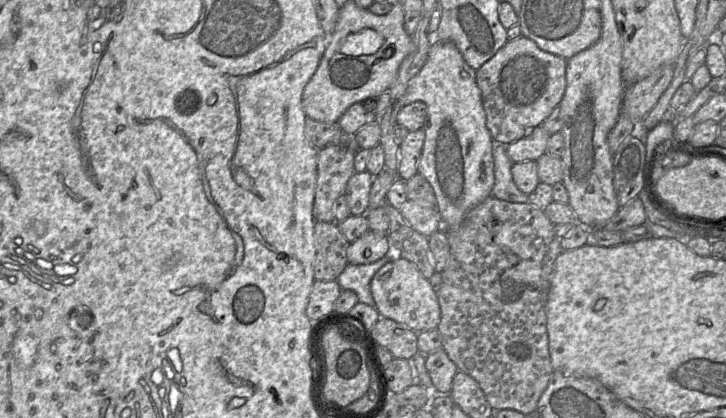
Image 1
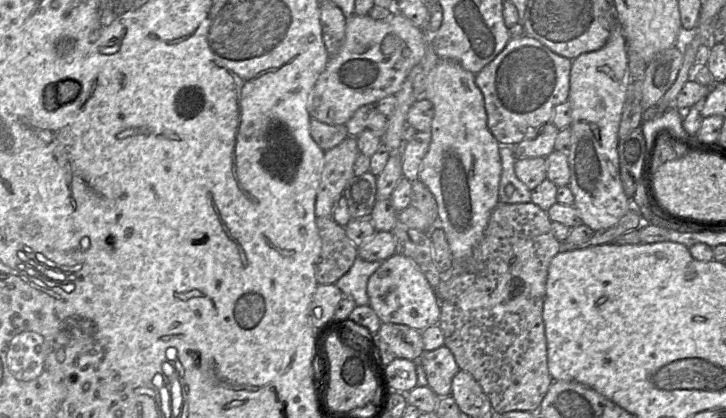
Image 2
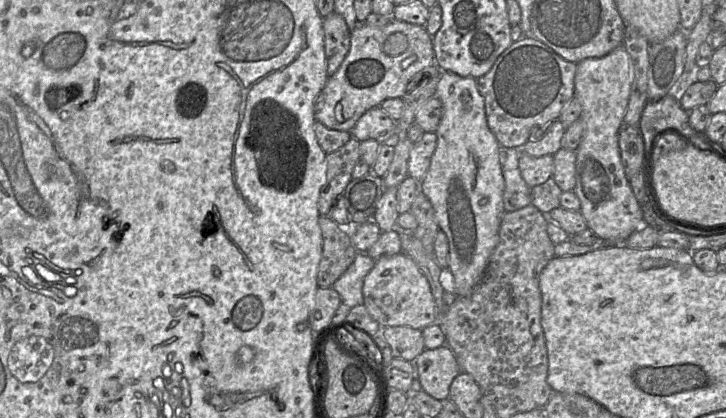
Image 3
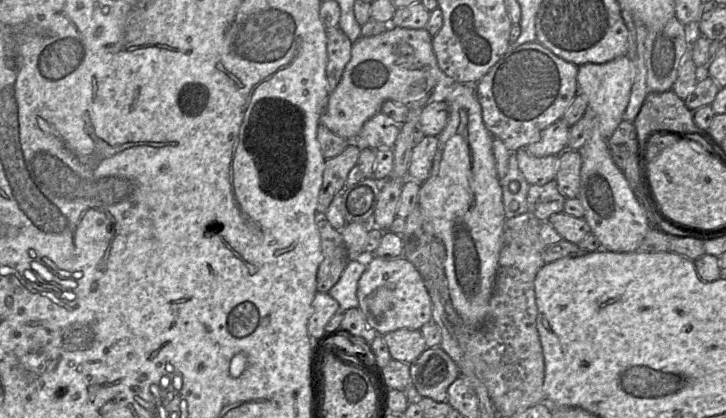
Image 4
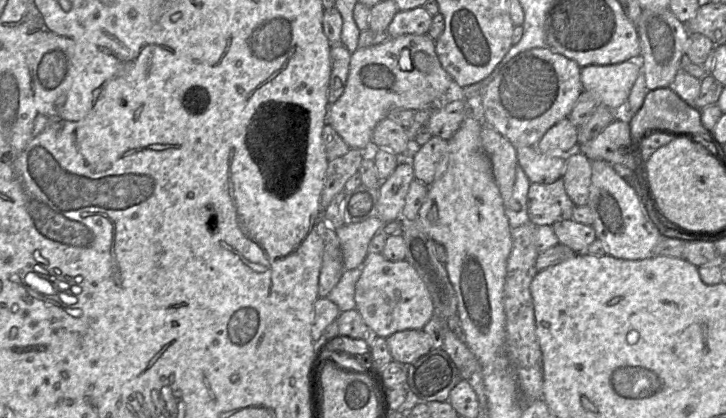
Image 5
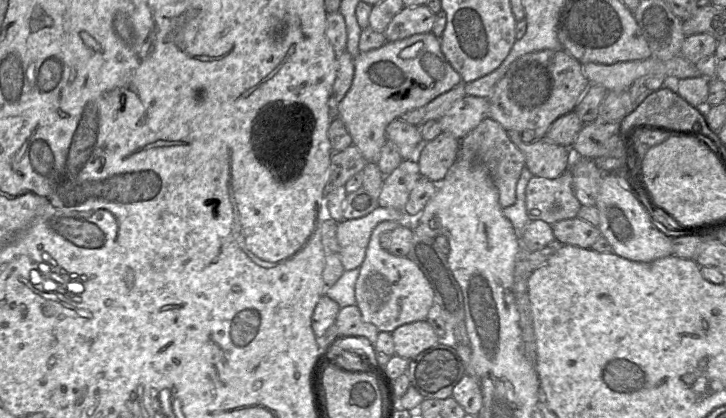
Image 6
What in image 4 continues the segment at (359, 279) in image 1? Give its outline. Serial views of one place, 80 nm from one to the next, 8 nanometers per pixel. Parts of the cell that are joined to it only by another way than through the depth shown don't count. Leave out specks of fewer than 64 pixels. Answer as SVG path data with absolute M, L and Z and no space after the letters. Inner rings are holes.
M365 255L362 259L349 261L337 283L329 290L328 294L339 303L341 310L358 307L358 281L366 268Z

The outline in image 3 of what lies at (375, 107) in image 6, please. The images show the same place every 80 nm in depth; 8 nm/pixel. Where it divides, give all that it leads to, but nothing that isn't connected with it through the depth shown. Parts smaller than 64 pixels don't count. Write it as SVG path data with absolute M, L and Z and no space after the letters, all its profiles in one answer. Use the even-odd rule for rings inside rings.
M391 19L384 27L358 23L350 31L350 48L337 71L328 77L327 82L314 103L316 121L329 129L350 131L358 119L369 109L379 106L388 98L402 98L409 81L420 71L436 65L436 57L430 36L424 26Z

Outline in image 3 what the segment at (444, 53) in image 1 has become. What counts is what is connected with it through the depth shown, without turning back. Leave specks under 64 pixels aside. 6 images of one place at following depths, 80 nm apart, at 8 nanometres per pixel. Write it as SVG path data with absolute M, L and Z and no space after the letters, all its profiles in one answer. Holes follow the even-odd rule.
M442 72L439 82L436 88L435 96L440 99L443 106L443 113L436 130L437 136L437 145L436 149L431 157L430 166L428 168L427 173L424 178L419 183L420 191L430 200L434 212L437 224L439 229L444 232L447 237L448 245L449 245L449 260L448 260L448 269L452 273L455 293L457 296L468 296L472 293L475 287L481 281L486 267L488 265L490 256L495 249L496 245L499 242L499 228L501 224L502 217L505 213L504 205L503 205L503 193L504 193L504 178L502 174L502 168L500 164L500 144L496 140L495 136L491 132L487 124L487 118L485 114L485 105L484 98L479 93L477 89L476 79L471 77L461 77L454 73L450 72Z

